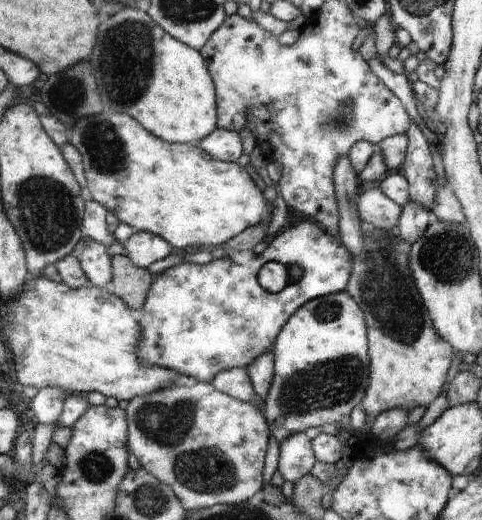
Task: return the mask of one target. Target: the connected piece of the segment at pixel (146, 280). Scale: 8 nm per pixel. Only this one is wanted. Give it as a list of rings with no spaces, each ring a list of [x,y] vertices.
[[[113,256],[112,262],[113,281],[109,289],[124,299],[135,314],[139,314],[145,307],[149,290],[153,287],[152,272],[137,267],[128,256]]]

